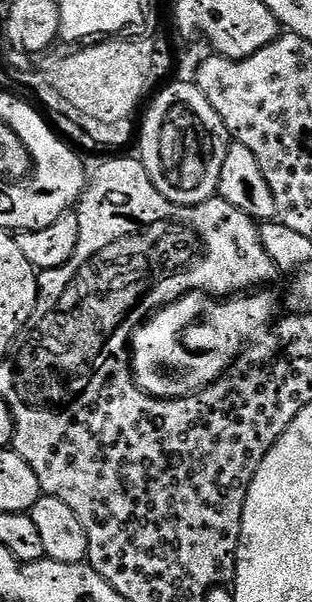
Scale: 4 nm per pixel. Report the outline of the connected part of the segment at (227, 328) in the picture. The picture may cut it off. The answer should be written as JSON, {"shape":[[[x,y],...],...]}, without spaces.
{"shape":[[[269,288],[236,296],[194,292],[176,298],[149,315],[134,332],[131,339],[133,380],[152,398],[188,398],[197,394],[212,386],[258,335],[274,325],[276,314],[277,298]]]}

